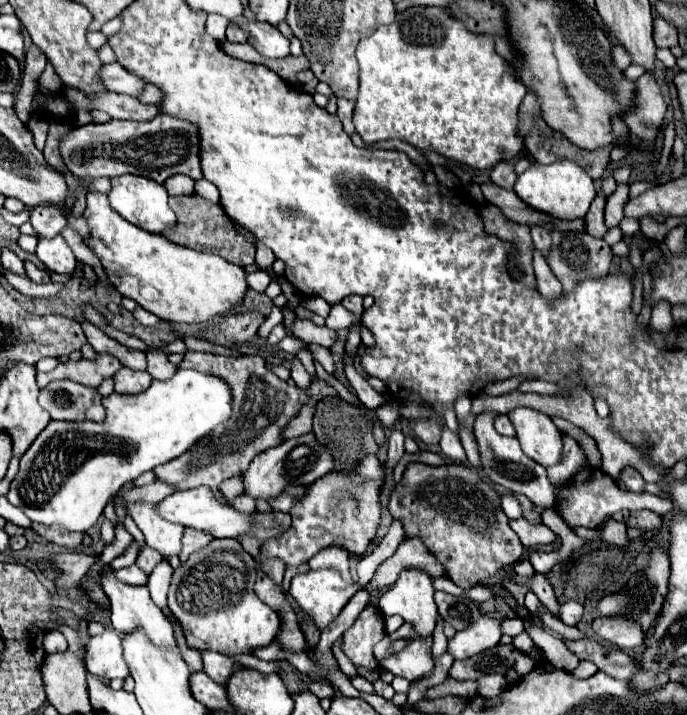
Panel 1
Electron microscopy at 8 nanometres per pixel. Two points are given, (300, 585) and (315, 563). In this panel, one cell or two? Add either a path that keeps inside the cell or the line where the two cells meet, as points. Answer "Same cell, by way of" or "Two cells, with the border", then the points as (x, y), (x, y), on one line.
Two cells, with the border (309, 570), (321, 571), (322, 569), (333, 569), (339, 572), (339, 574), (345, 579), (345, 582), (350, 583), (350, 585), (353, 585), (355, 583)

